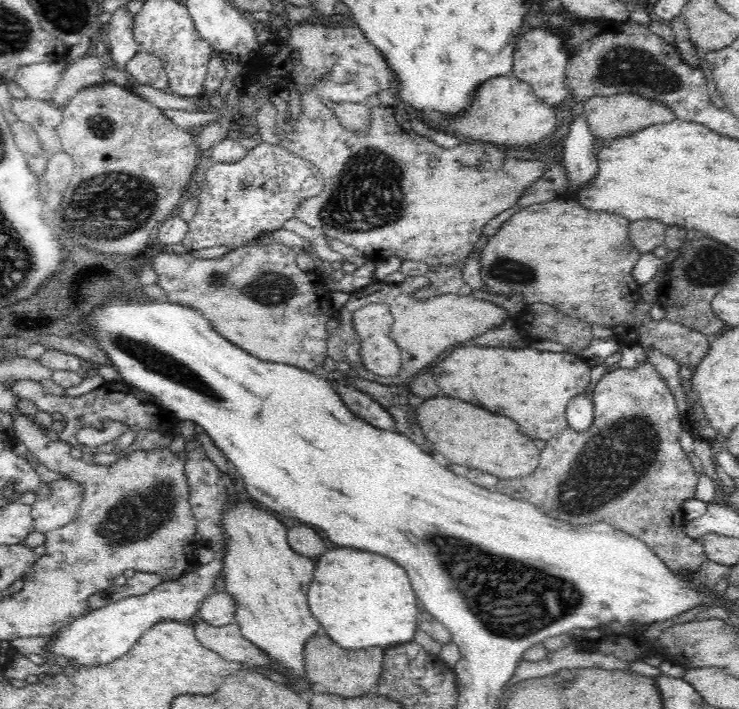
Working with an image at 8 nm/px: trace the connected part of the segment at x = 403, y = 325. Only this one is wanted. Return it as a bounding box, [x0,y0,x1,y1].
[327,276,508,386]

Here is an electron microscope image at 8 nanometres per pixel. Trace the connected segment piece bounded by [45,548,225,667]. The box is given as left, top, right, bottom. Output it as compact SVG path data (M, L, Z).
M217 548L211 562L198 565L178 579L164 581L146 594L129 596L82 615L68 627L62 628L45 651L63 656L77 667L104 665L128 654L148 629L161 620L191 623L202 600L213 593L216 577L222 574L224 554L224 549Z

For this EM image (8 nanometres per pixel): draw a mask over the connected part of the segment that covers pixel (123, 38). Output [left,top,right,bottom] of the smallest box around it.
[107,6,139,67]

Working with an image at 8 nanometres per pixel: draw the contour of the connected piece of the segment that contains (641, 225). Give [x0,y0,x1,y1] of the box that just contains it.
[629,220,667,254]

